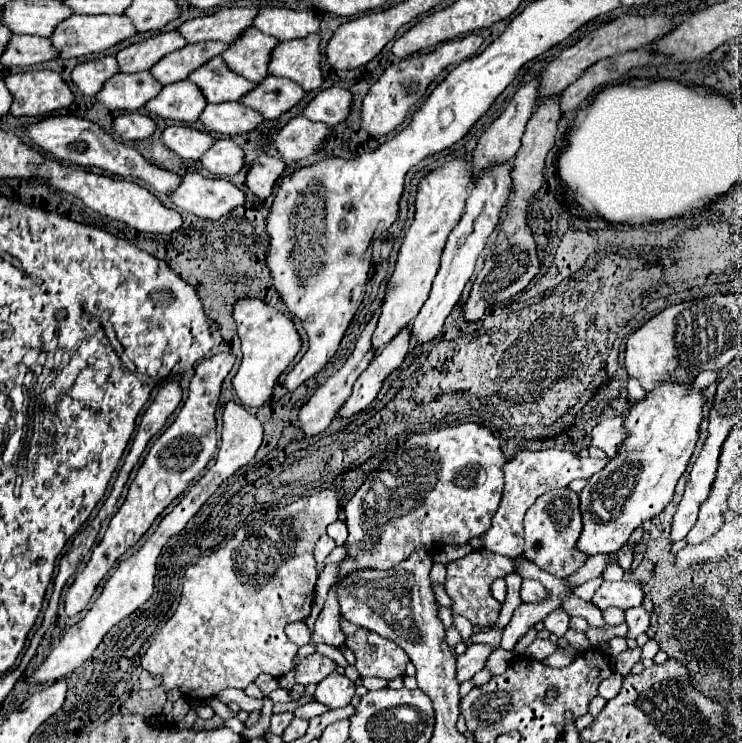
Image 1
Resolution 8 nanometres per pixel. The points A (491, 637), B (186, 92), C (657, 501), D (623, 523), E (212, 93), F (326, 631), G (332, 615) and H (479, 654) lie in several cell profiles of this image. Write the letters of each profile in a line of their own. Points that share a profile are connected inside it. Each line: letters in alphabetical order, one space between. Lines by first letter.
A
B
C D
E
F G
H

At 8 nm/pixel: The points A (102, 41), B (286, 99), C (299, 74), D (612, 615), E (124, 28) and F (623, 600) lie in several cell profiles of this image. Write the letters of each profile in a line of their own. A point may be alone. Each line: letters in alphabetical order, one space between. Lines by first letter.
A E
B
C
D
F

